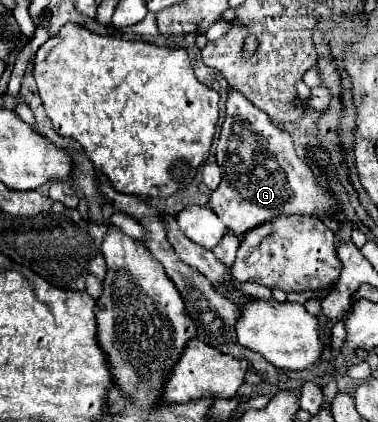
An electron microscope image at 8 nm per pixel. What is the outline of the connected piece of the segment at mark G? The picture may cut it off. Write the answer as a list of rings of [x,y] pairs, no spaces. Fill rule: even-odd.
[[[234,88],[228,92],[216,164],[222,168],[222,182],[212,192],[208,206],[218,214],[226,228],[238,236],[280,214],[316,216],[318,212],[340,212],[340,206],[318,184],[308,164],[298,158],[290,134],[274,126],[266,112],[256,108]]]

